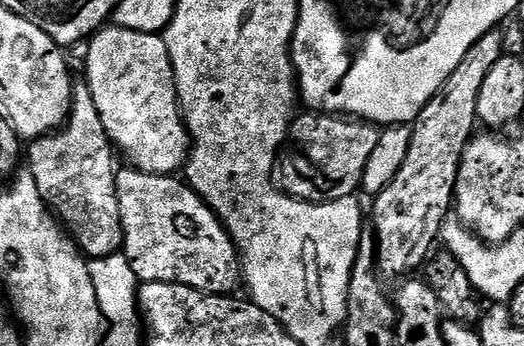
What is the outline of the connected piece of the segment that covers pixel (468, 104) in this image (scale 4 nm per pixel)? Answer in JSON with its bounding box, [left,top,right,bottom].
[371,30,506,281]

